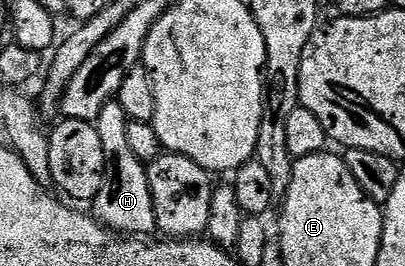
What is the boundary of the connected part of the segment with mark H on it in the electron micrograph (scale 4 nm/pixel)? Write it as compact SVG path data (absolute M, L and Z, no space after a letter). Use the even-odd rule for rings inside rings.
M115 100L103 104L103 112L99 112L95 125L103 144L105 179L103 188L99 188L99 196L92 200L91 213L108 230L124 232L129 236L145 236L148 230L157 230L157 217L146 163L141 162L135 152L131 152L127 140L128 123L129 117L127 112L123 112L123 104Z

